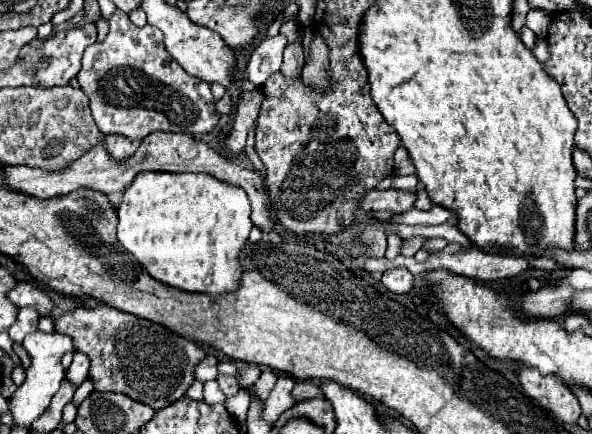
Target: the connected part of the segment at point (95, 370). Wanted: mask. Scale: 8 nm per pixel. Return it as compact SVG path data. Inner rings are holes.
M111 306L75 308L73 312L65 312L55 320L55 330L71 336L75 350L85 352L91 358L89 378L93 380L95 390L121 392L155 410L165 408L187 394L195 380L195 368L205 358L205 352L197 342L175 334L161 324Z

